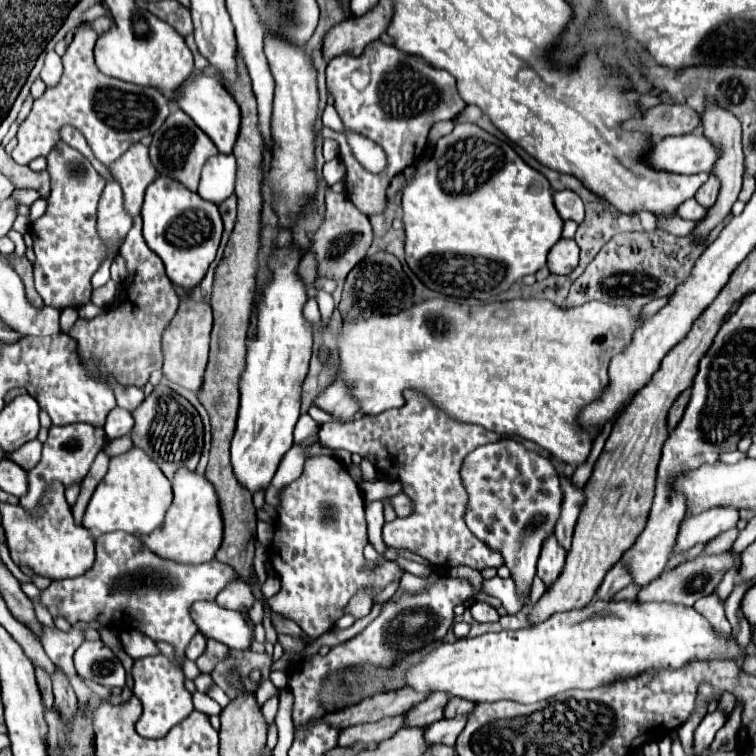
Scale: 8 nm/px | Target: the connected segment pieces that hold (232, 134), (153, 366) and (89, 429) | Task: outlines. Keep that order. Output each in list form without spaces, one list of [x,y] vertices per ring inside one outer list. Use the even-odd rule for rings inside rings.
[[[197,72],[195,78],[189,78],[181,88],[181,96],[177,104],[213,140],[213,144],[221,154],[233,152],[235,140],[239,136],[239,126],[241,126],[241,110],[233,100],[233,96],[223,88],[219,78],[211,78],[211,76],[205,76],[203,72]]]
[[[133,218],[133,226],[121,246],[121,256],[127,260],[129,276],[123,282],[123,294],[117,302],[107,306],[93,320],[77,320],[69,336],[77,340],[79,356],[83,358],[87,370],[97,374],[95,364],[101,362],[117,376],[123,386],[143,388],[153,370],[161,370],[161,336],[165,326],[177,312],[179,296],[173,290],[171,280],[165,274],[161,258],[147,246],[141,234],[141,218]]]
[[[73,424],[73,426],[51,426],[49,438],[43,442],[43,456],[39,464],[27,472],[29,476],[29,490],[21,498],[21,506],[29,512],[33,512],[41,500],[41,494],[45,494],[49,480],[59,480],[65,486],[79,482],[85,478],[85,474],[91,468],[91,462],[95,460],[97,452],[105,446],[105,432],[93,428],[91,424]]]

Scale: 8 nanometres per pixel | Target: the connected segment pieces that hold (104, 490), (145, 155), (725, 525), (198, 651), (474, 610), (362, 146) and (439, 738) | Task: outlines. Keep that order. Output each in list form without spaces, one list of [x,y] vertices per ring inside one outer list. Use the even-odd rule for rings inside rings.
[[[131,448],[129,452],[111,458],[109,472],[93,492],[81,524],[99,534],[113,530],[123,530],[135,536],[149,534],[163,522],[171,500],[171,482],[161,474],[159,466],[143,450]]]
[[[137,142],[135,148],[129,148],[117,162],[109,166],[109,172],[123,188],[125,208],[131,214],[139,214],[145,188],[157,176],[157,170],[149,160],[149,148]]]
[[[717,506],[715,510],[705,510],[697,516],[691,516],[681,522],[673,550],[683,552],[699,542],[709,542],[721,532],[735,528],[737,520],[739,520],[739,510],[733,506]]]
[[[197,632],[193,636],[193,640],[189,642],[189,646],[187,646],[187,658],[195,662],[205,652],[205,646],[207,646],[207,638],[201,632]]]
[[[475,602],[471,606],[471,616],[477,622],[497,622],[499,620],[497,610],[491,604],[487,604],[487,602]]]
[[[357,134],[351,136],[351,146],[355,150],[355,158],[365,166],[369,172],[381,172],[385,168],[385,152],[367,138],[361,138]]]
[[[461,714],[461,716],[455,716],[455,718],[451,718],[451,720],[443,718],[443,720],[433,722],[433,724],[425,730],[425,740],[427,740],[427,744],[447,744],[447,746],[455,746],[457,736],[461,734],[461,730],[463,730],[465,724],[467,724],[467,718],[469,718],[469,714]]]

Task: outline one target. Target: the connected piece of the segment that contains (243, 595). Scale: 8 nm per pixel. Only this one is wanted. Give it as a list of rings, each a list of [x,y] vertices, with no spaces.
[[[231,582],[219,596],[217,596],[217,604],[223,606],[223,608],[229,608],[229,610],[239,610],[239,612],[247,612],[251,610],[255,598],[251,594],[251,588],[245,584],[245,582]]]

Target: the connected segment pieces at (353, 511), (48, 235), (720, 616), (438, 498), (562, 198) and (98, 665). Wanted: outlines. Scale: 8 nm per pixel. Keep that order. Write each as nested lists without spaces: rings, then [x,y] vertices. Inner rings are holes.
[[[311,456],[305,460],[303,474],[287,484],[279,494],[277,506],[277,524],[273,534],[270,551],[270,563],[281,580],[281,590],[267,600],[273,612],[295,620],[311,640],[319,638],[323,632],[331,630],[335,622],[343,616],[343,610],[349,598],[361,586],[377,586],[379,594],[391,580],[403,576],[403,570],[395,562],[387,566],[377,566],[375,570],[367,568],[363,548],[367,546],[367,524],[363,512],[363,496],[357,482],[347,474],[347,470],[333,456]]]
[[[55,144],[47,156],[51,174],[51,196],[47,212],[31,224],[35,250],[35,288],[43,302],[53,308],[79,308],[91,300],[91,276],[111,252],[97,234],[97,204],[105,188],[105,180],[95,172],[91,162],[67,146]]]
[[[715,594],[701,598],[693,608],[695,608],[699,614],[703,614],[703,616],[713,624],[713,628],[715,628],[719,634],[731,636],[731,624],[729,624],[727,618],[725,618],[723,602],[721,602]]]
[[[411,392],[411,396],[407,396],[405,406],[401,406],[401,408],[385,410],[377,416],[365,416],[361,420],[353,420],[353,422],[345,422],[345,424],[327,422],[319,430],[321,446],[333,448],[333,450],[341,448],[347,452],[357,452],[361,456],[367,456],[375,464],[377,470],[383,470],[383,474],[387,474],[391,480],[399,480],[403,487],[403,493],[413,500],[415,510],[407,518],[395,518],[393,522],[385,522],[383,540],[387,546],[405,548],[405,550],[411,550],[413,554],[423,556],[435,568],[441,568],[441,570],[461,566],[461,564],[473,566],[477,570],[483,570],[489,566],[493,566],[493,568],[501,566],[501,554],[489,550],[479,538],[475,538],[471,534],[471,530],[465,526],[465,520],[461,518],[461,514],[465,512],[467,494],[465,494],[465,488],[461,486],[461,476],[459,476],[461,462],[465,460],[465,454],[469,454],[469,450],[475,450],[477,446],[495,442],[499,438],[501,436],[497,436],[481,426],[463,424],[463,422],[449,418],[445,410],[441,410],[437,404],[433,404],[421,392]]]
[[[571,190],[555,192],[553,200],[555,200],[555,208],[563,220],[573,220],[577,224],[583,222],[583,218],[585,218],[583,202],[575,192],[571,192]]]
[[[85,640],[77,650],[75,650],[75,668],[77,674],[85,680],[93,680],[103,686],[125,686],[125,670],[119,658],[107,648],[101,640],[89,642]]]

